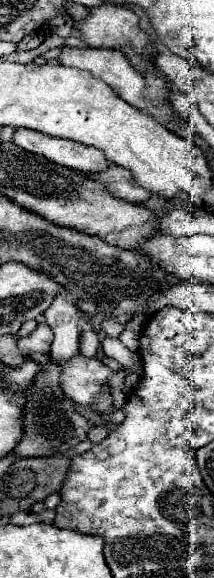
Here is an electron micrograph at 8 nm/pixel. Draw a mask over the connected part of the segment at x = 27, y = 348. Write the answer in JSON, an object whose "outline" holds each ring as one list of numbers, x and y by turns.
{"outline":[[38,324,38,328,26,336,18,338,18,350,22,356,28,356,32,352,48,352,52,344,52,330,48,324]]}

